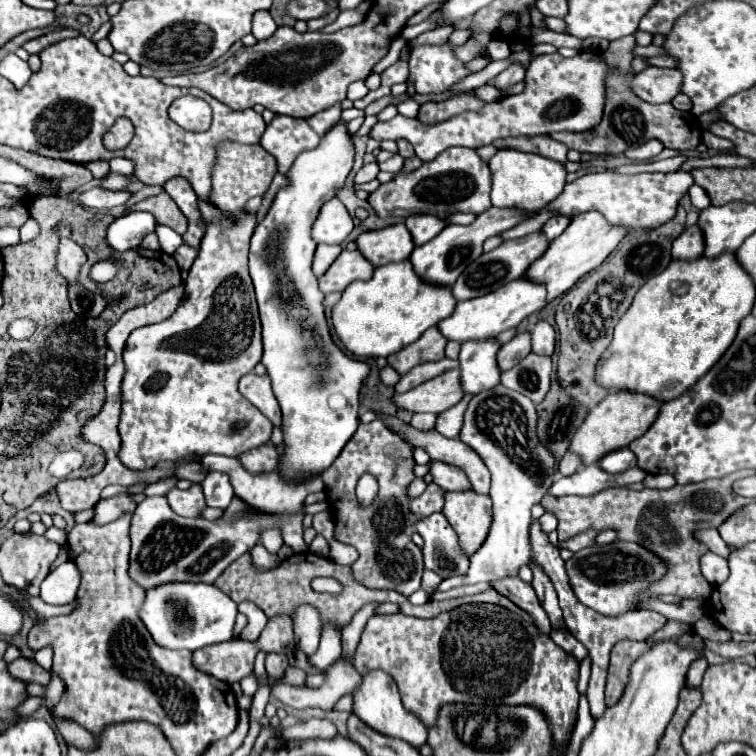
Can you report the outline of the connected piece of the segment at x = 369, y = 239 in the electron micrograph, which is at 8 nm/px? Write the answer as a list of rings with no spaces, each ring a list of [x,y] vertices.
[[[392,224],[380,230],[368,230],[358,236],[358,250],[374,264],[384,266],[390,262],[406,260],[414,246],[414,240],[404,224]]]

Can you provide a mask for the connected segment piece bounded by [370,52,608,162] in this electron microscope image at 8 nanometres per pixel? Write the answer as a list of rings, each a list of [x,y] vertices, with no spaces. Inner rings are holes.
[[[578,52],[574,58],[564,58],[560,54],[538,56],[530,62],[526,72],[526,86],[516,96],[506,96],[496,102],[484,104],[478,112],[462,112],[438,124],[424,124],[416,118],[396,116],[390,122],[378,122],[370,138],[382,140],[408,140],[414,146],[414,152],[420,160],[428,162],[450,146],[480,148],[492,144],[500,138],[518,138],[518,136],[540,136],[552,132],[584,132],[594,128],[602,120],[604,108],[604,76],[608,66],[600,60],[596,52]]]

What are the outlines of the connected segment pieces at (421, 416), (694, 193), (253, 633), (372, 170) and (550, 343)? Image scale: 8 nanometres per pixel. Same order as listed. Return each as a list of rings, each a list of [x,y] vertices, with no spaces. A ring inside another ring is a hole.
[[[416,413],[410,424],[421,431],[427,431],[435,428],[437,415],[432,413]]]
[[[694,184],[694,186],[688,190],[688,194],[690,194],[690,198],[692,198],[692,204],[694,204],[696,208],[700,208],[700,210],[710,204],[710,198],[708,198],[706,190],[704,190],[702,186],[698,186],[698,184]]]
[[[240,602],[240,604],[238,604],[238,612],[242,612],[242,614],[248,618],[248,624],[246,624],[246,628],[242,630],[242,640],[246,640],[246,642],[256,642],[258,636],[260,636],[260,632],[264,630],[268,618],[266,618],[264,612],[262,612],[256,604],[252,604],[252,602]]]
[[[374,162],[374,164],[366,164],[366,166],[362,166],[362,168],[358,170],[358,174],[356,174],[356,184],[364,184],[364,182],[374,180],[374,178],[378,176],[378,172],[380,172],[380,168],[378,168],[376,162]]]
[[[540,320],[532,330],[532,352],[540,356],[552,356],[554,346],[556,346],[554,328],[548,322]]]

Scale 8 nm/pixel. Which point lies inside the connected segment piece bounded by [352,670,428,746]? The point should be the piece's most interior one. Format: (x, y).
(377, 703)

